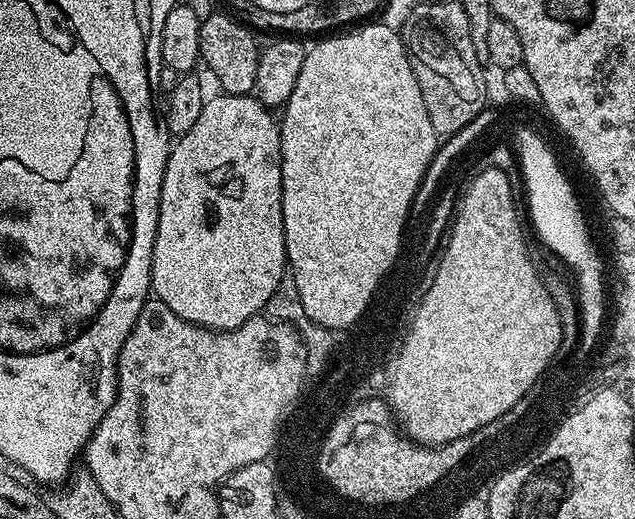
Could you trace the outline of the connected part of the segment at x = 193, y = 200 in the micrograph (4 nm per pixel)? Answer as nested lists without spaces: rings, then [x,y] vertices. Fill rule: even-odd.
[[[228,93],[219,96],[209,96],[205,100],[202,115],[198,115],[194,127],[190,127],[190,131],[179,134],[175,138],[168,154],[166,171],[162,179],[158,231],[152,256],[151,292],[155,300],[166,303],[166,307],[170,307],[170,311],[174,311],[174,315],[178,315],[183,321],[200,325],[204,329],[222,330],[237,329],[251,317],[263,314],[266,303],[270,303],[270,295],[274,295],[278,283],[286,275],[288,256],[282,227],[282,167],[280,166],[280,126],[277,118],[262,102],[257,101],[255,96]]]

